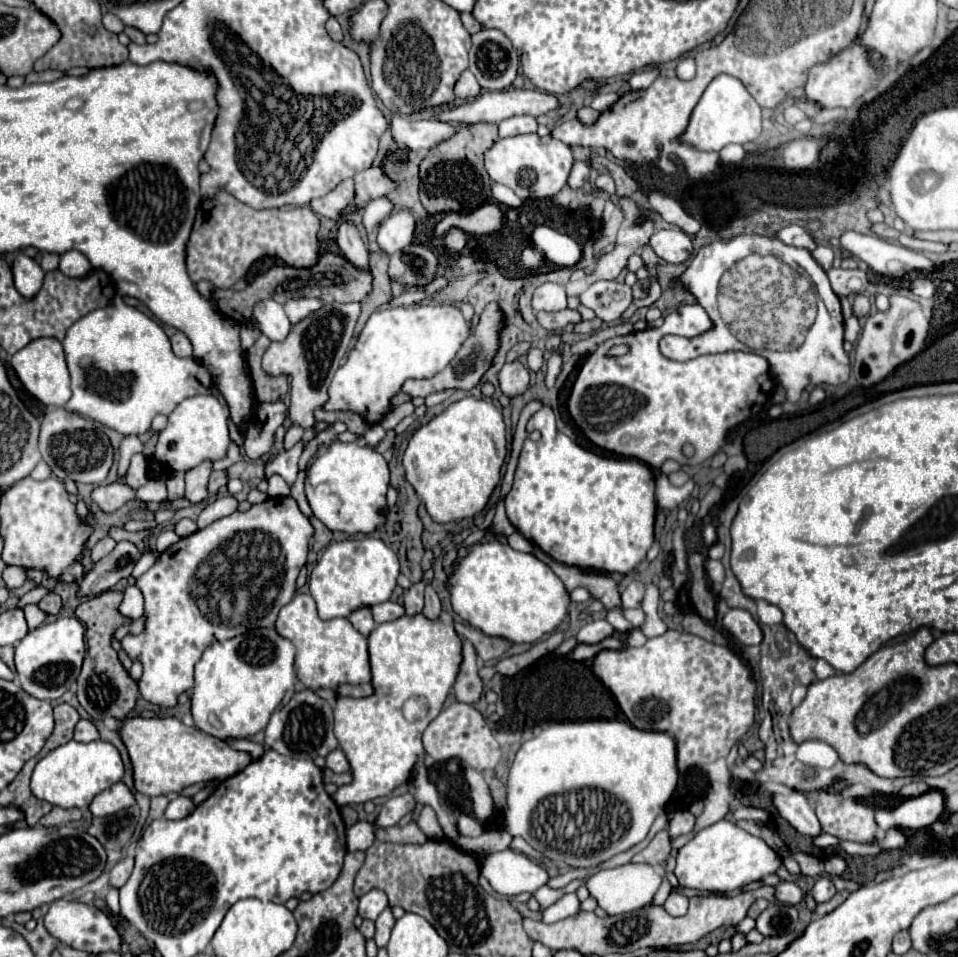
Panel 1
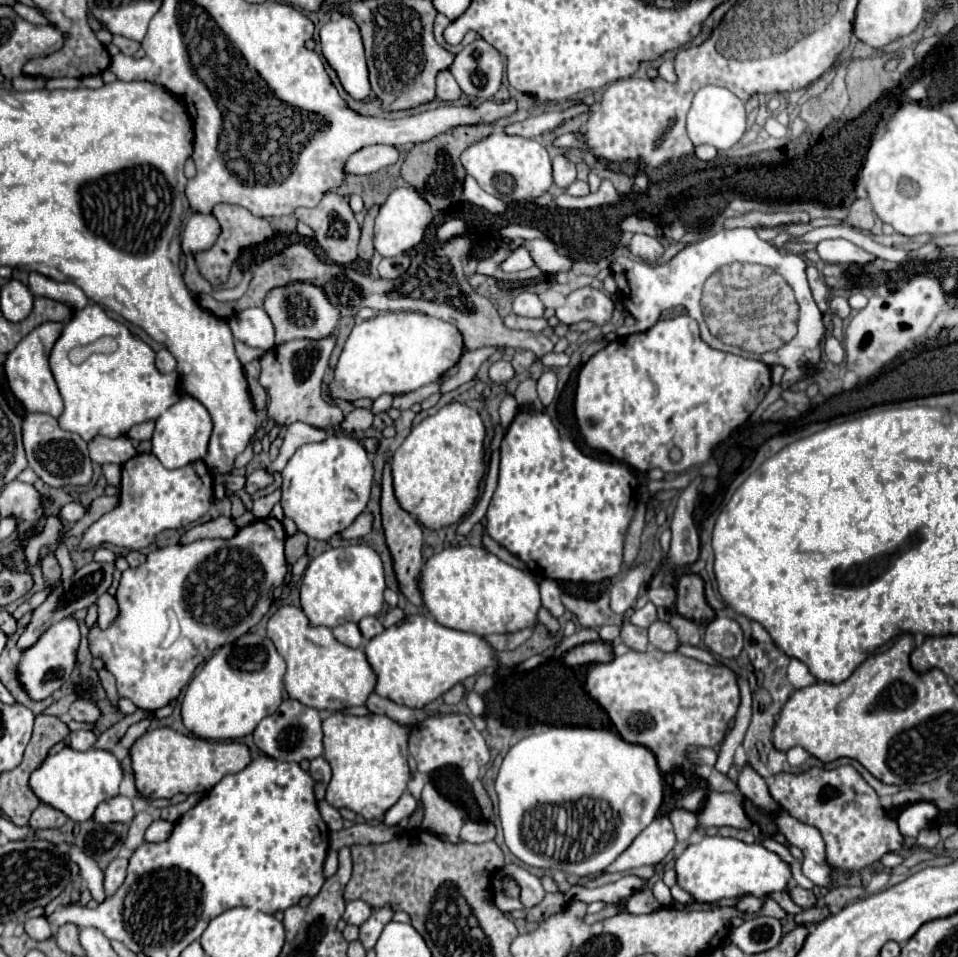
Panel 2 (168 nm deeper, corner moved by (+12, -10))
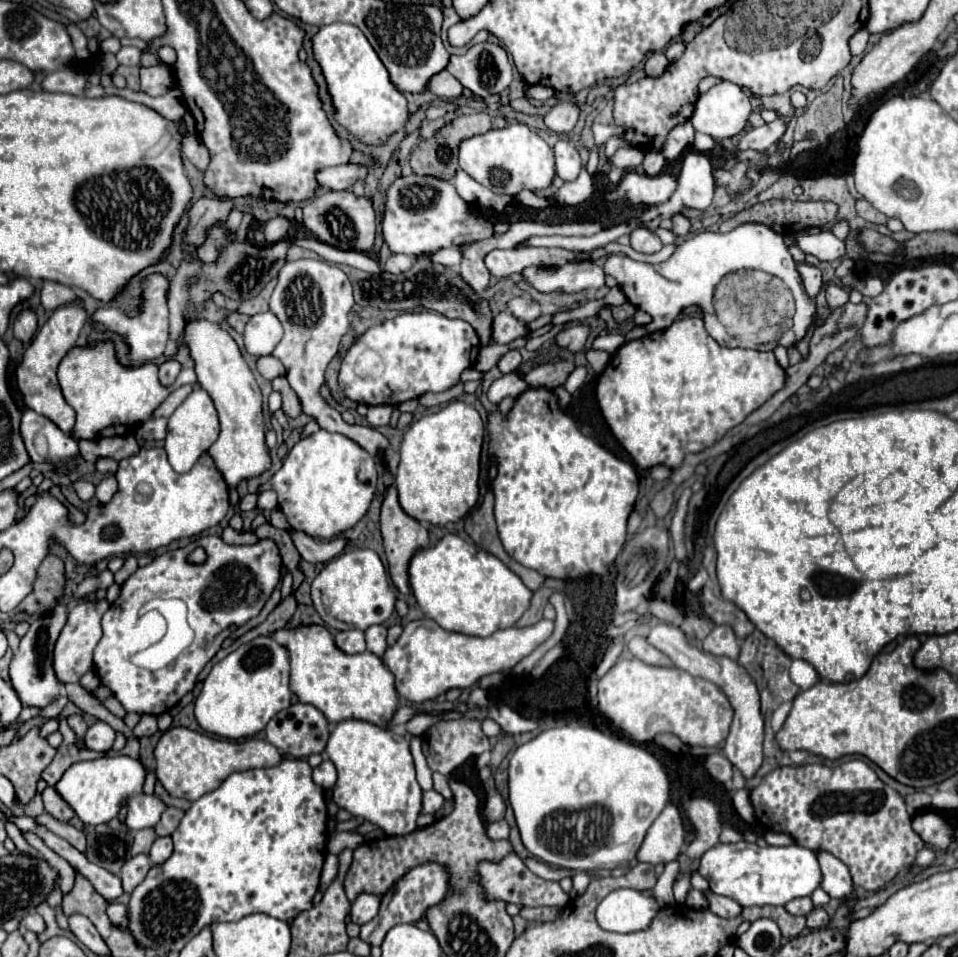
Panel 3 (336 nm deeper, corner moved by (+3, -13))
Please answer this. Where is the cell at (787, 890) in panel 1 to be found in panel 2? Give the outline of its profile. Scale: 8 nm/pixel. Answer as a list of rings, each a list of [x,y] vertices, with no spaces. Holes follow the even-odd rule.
[[[742,897],[740,901],[734,903],[734,909],[742,913],[756,913],[762,907],[762,899],[752,899],[752,897]]]

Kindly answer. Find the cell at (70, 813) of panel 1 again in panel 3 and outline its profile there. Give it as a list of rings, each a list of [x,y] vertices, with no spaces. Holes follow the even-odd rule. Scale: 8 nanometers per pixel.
[[[47,786],[43,790],[41,798],[43,798],[43,804],[45,804],[45,812],[51,814],[53,818],[57,818],[59,822],[69,822],[75,816],[75,812],[71,810],[71,806],[55,792],[53,786]]]

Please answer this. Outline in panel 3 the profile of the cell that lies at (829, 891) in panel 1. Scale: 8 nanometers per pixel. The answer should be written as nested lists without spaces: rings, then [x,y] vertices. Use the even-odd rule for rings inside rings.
[[[795,898],[793,902],[789,902],[787,906],[785,906],[791,914],[803,914],[803,916],[807,916],[815,906],[813,906],[813,902],[811,902],[811,898]]]

